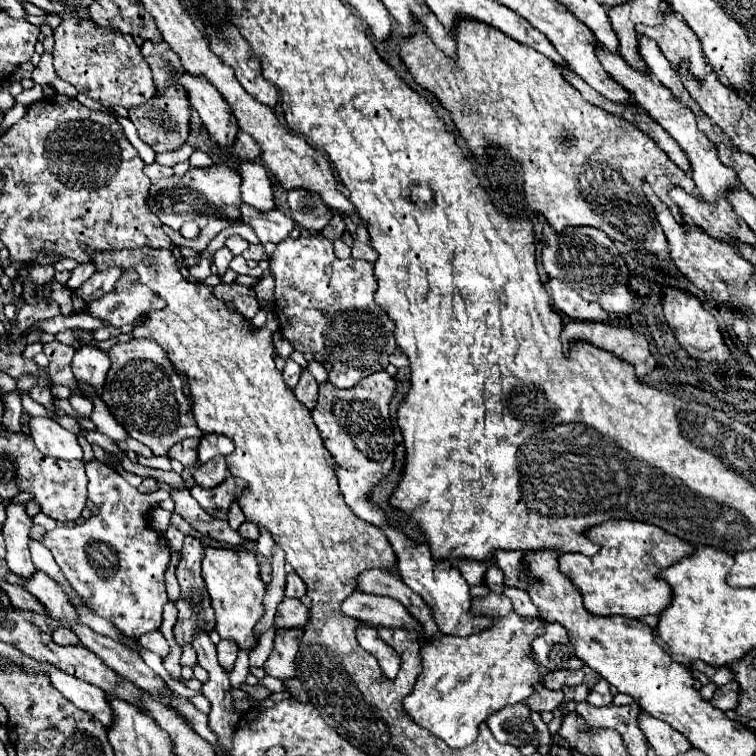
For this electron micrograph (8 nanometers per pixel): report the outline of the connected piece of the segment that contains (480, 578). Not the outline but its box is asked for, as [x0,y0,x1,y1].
[458,560,486,586]

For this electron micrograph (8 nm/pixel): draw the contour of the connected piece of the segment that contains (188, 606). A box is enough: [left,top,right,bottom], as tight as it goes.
[174,536,214,644]

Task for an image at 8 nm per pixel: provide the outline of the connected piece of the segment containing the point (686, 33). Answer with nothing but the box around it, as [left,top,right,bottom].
[636,6,710,78]

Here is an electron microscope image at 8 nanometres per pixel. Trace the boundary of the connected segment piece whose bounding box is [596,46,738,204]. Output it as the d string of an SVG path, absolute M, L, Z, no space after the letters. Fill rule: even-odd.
M598 46L596 48L596 56L600 60L600 64L604 66L604 70L622 86L630 92L632 100L636 100L636 104L640 104L654 120L658 120L658 124L680 144L680 148L684 150L684 154L688 156L690 160L690 166L692 166L692 180L696 182L696 188L700 190L702 198L710 204L714 204L720 196L726 196L726 190L728 188L734 188L738 186L738 180L736 180L736 172L732 172L732 168L726 168L720 160L718 160L718 154L716 154L716 148L710 140L706 140L706 136L696 128L696 118L694 114L680 104L680 100L676 100L676 96L662 84L658 82L652 82L652 78L642 72L642 70L636 70L632 66L626 64L626 60L622 60L622 56L618 52L608 52L606 48Z

